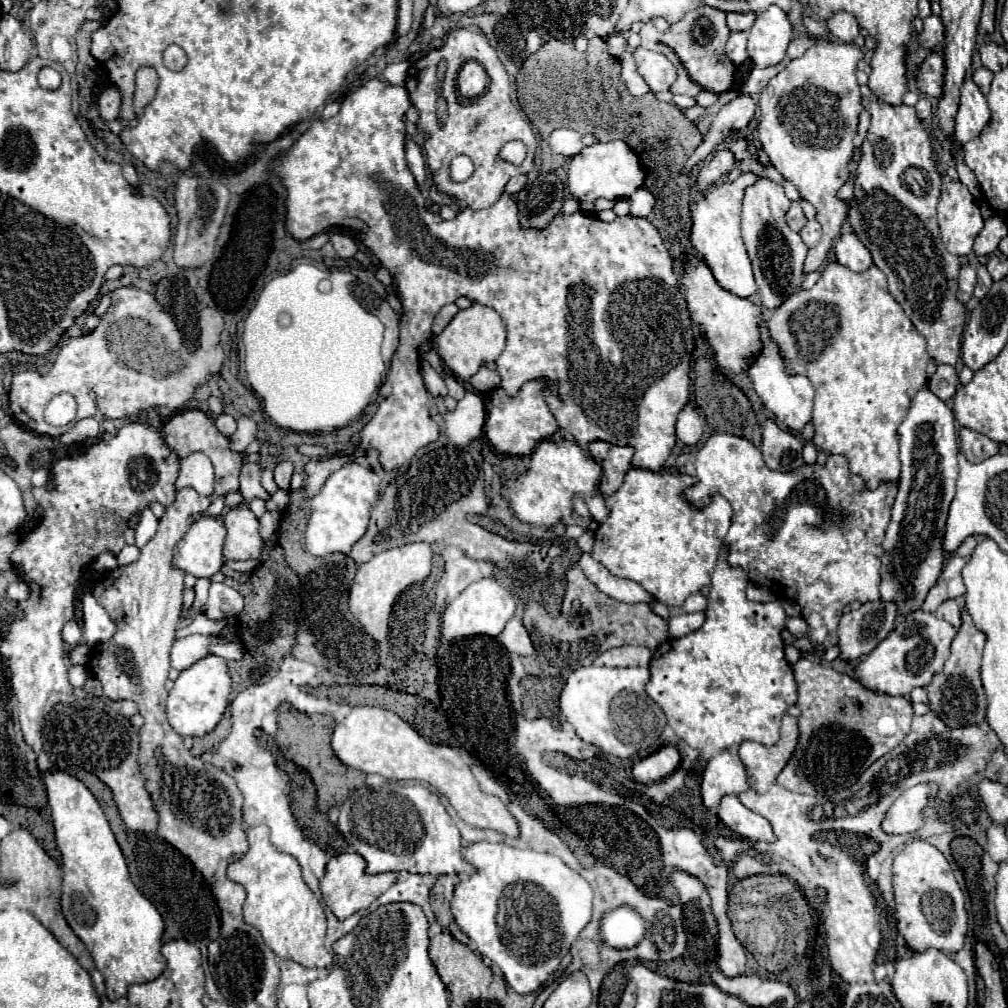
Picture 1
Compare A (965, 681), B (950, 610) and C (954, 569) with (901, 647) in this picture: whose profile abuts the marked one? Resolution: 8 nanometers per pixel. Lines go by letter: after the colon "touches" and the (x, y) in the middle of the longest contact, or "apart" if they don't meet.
A: touches (946, 660)
B: touches (945, 620)
C: touches (927, 611)

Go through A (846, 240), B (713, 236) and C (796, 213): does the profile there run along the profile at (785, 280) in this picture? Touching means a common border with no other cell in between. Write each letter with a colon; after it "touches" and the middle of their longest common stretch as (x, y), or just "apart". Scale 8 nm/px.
A: apart
B: touches (741, 234)
C: touches (786, 220)

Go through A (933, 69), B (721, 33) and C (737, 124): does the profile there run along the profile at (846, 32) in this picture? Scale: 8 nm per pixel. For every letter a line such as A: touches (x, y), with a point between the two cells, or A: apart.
A: apart
B: apart
C: apart

